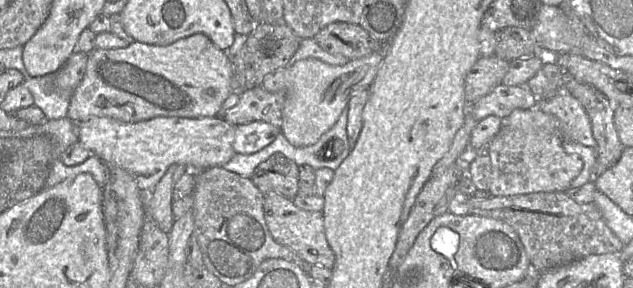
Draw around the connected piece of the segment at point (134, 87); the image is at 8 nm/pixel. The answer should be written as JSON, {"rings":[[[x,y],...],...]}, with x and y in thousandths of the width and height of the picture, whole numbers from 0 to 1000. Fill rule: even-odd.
{"rings":[[[306,118],[302,122],[299,128],[284,135],[281,142],[278,142],[276,149],[262,160],[262,163],[246,163],[246,160],[235,160],[235,156],[227,156],[223,149],[207,149],[202,153],[201,163],[193,167],[193,170],[148,170],[147,177],[144,177],[139,188],[139,208],[137,208],[137,229],[136,229],[136,247],[133,257],[133,267],[130,274],[130,281],[126,285],[126,292],[123,295],[123,302],[117,313],[117,319],[114,323],[112,337],[111,337],[111,354],[109,354],[109,372],[107,372],[107,389],[106,389],[106,403],[109,413],[112,413],[115,424],[118,427],[126,427],[126,424],[134,424],[141,413],[145,410],[156,410],[156,406],[171,406],[171,410],[177,410],[182,417],[186,417],[190,424],[197,424],[197,427],[215,427],[215,424],[221,424],[221,420],[229,420],[229,417],[235,417],[235,413],[242,413],[246,406],[289,406],[289,410],[322,410],[322,406],[340,406],[344,403],[349,368],[352,361],[352,354],[367,326],[367,323],[374,323],[370,319],[367,313],[367,267],[368,267],[368,233],[367,233],[367,219],[365,219],[365,201],[357,188],[357,181],[344,170],[333,142],[330,132],[327,132],[324,122],[321,118]]]}

